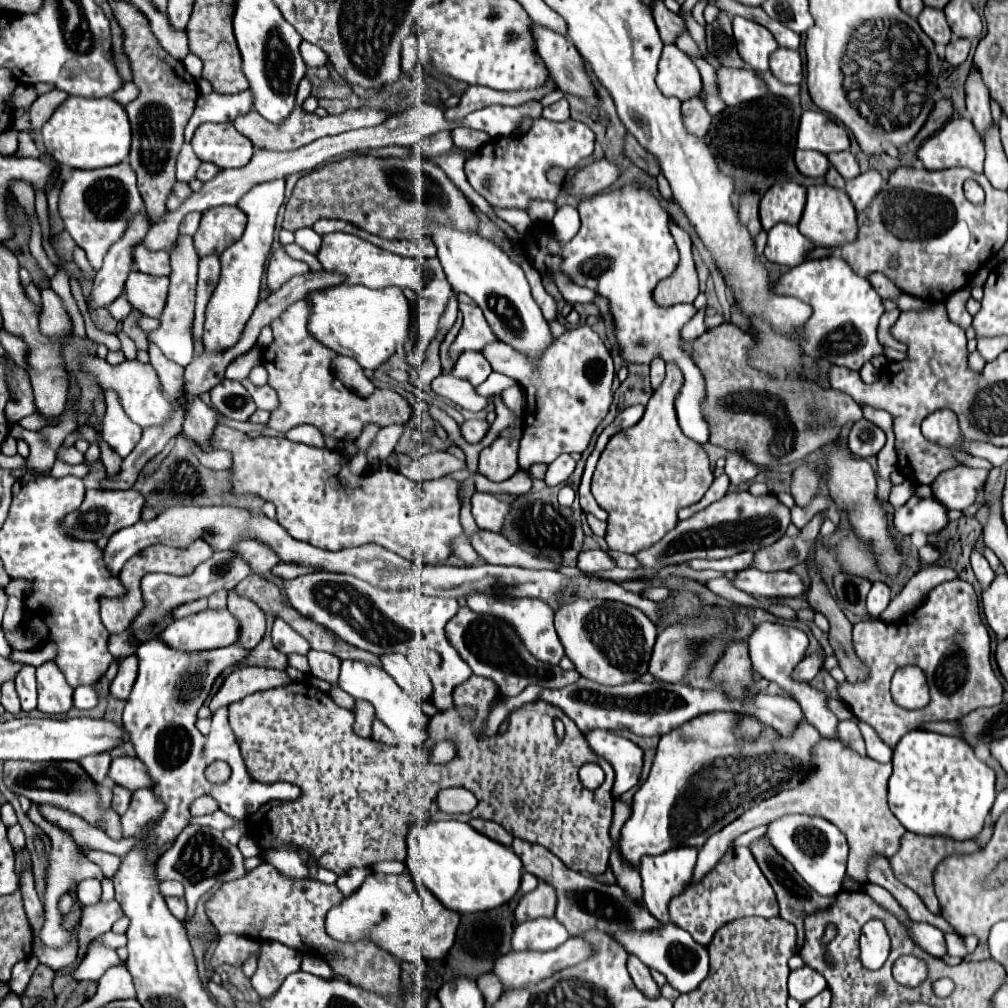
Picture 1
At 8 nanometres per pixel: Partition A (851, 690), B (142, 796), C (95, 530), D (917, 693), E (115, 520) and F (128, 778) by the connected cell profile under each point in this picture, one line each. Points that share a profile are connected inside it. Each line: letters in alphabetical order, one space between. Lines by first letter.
A
B
C E
D
F

